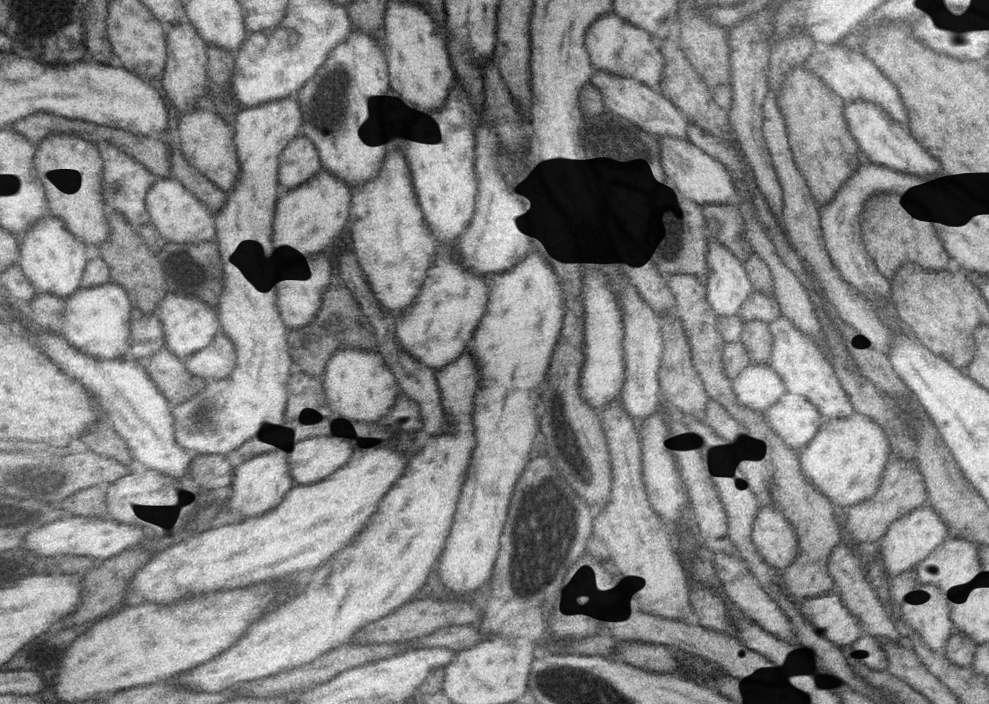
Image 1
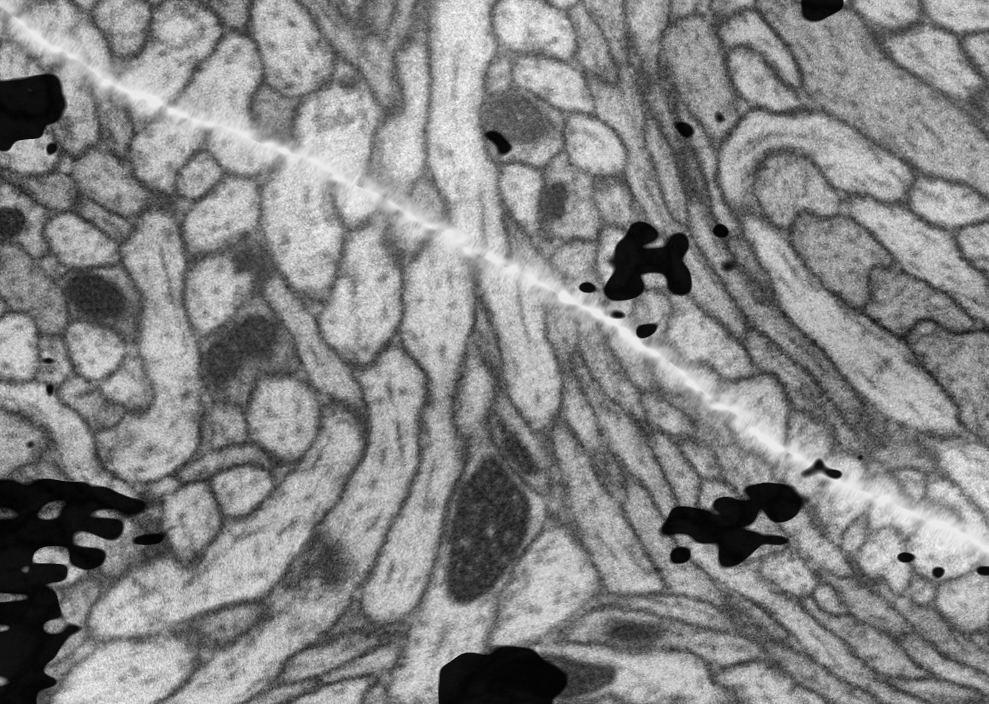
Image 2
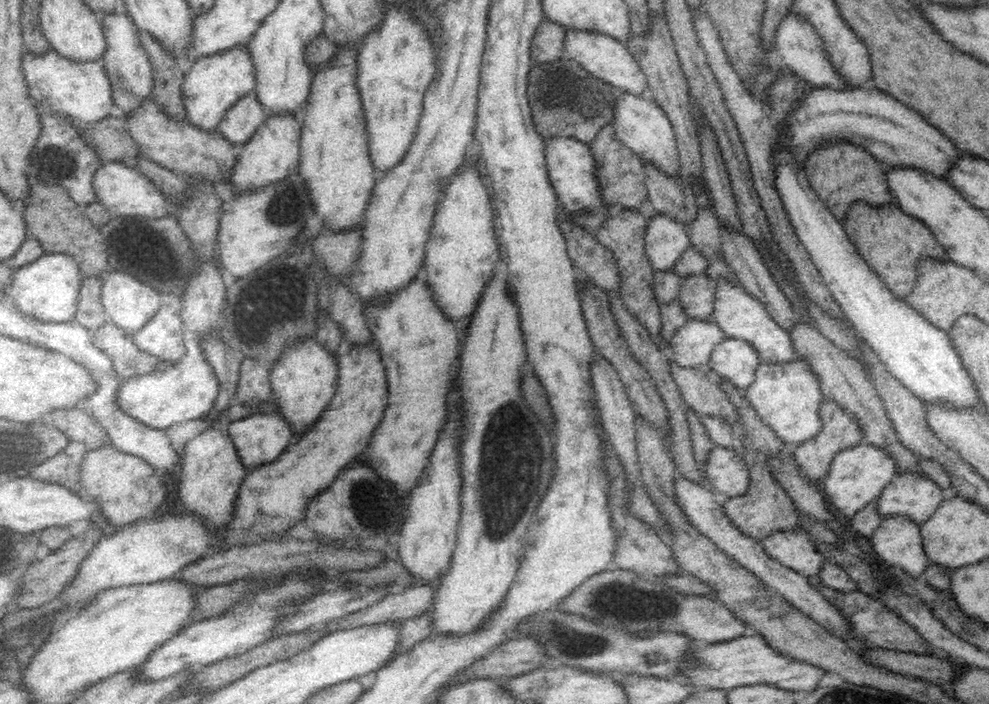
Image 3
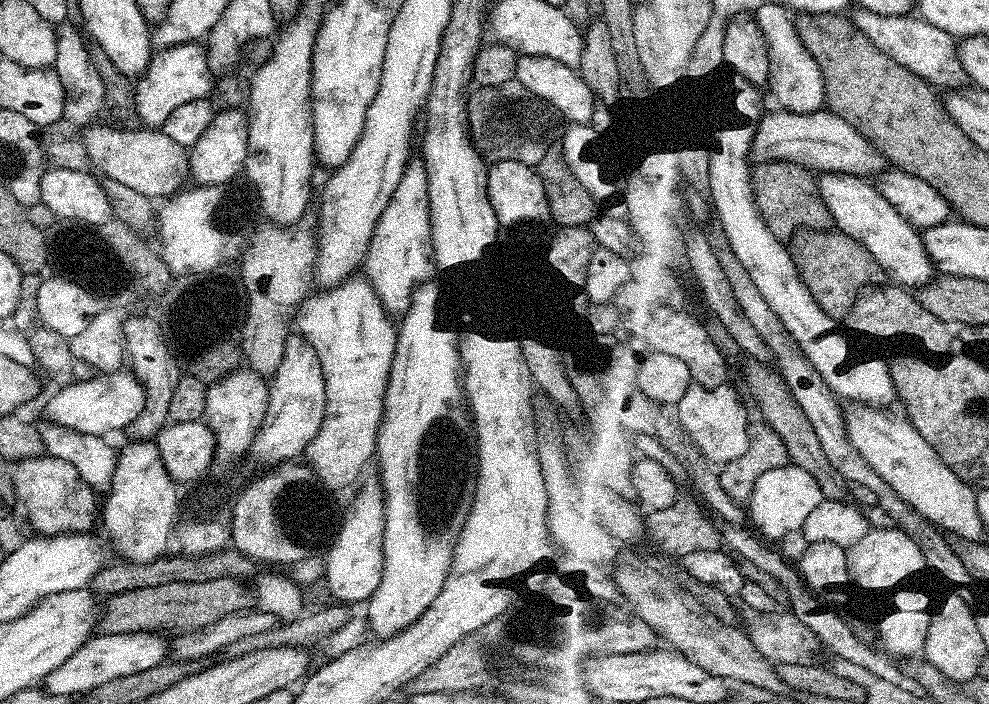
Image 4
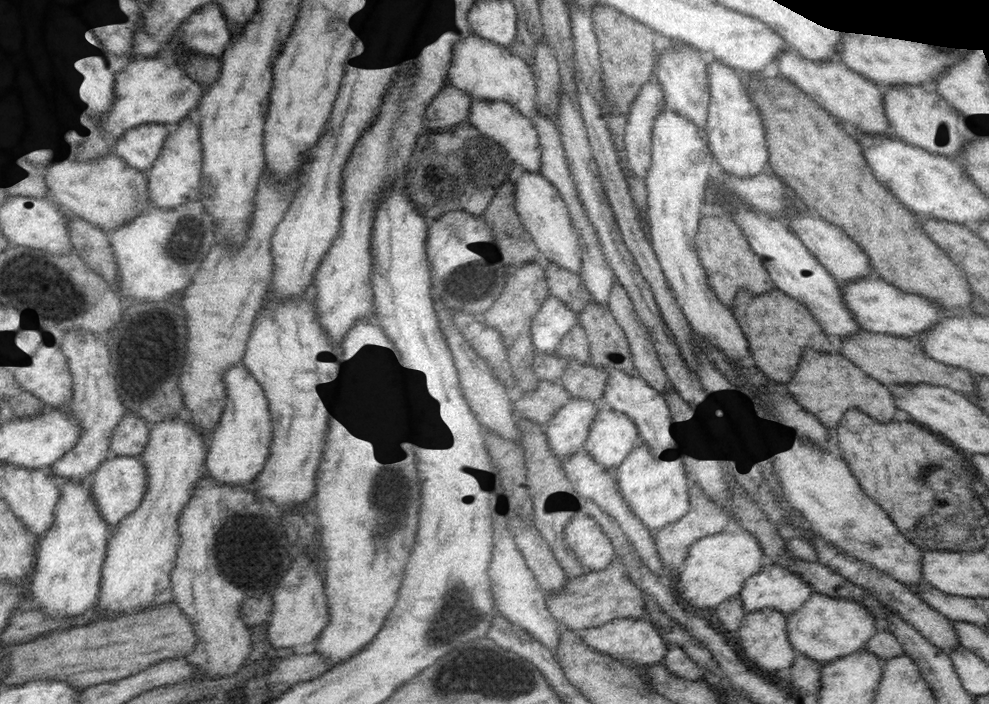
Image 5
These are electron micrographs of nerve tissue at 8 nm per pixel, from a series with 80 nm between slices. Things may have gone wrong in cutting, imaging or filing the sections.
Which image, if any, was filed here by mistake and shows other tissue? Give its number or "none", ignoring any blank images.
none

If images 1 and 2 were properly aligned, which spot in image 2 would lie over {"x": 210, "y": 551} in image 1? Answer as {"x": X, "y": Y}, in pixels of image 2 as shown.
{"x": 167, "y": 576}

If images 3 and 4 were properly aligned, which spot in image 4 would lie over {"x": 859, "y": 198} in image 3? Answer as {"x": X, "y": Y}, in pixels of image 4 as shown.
{"x": 803, "y": 213}

